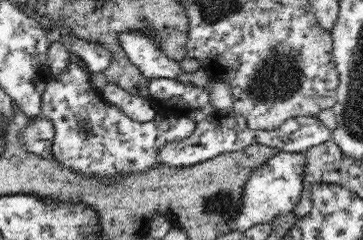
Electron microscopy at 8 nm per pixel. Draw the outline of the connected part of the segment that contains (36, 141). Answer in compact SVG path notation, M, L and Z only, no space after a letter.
M46 118L30 121L21 134L21 144L27 148L26 151L43 159L53 158L54 125L52 121Z

